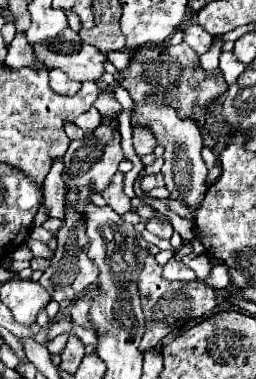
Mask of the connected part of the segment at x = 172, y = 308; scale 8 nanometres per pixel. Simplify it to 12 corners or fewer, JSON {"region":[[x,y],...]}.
{"region":[[147,256],[137,288],[147,318],[139,350],[213,314],[201,280],[169,282]]}

